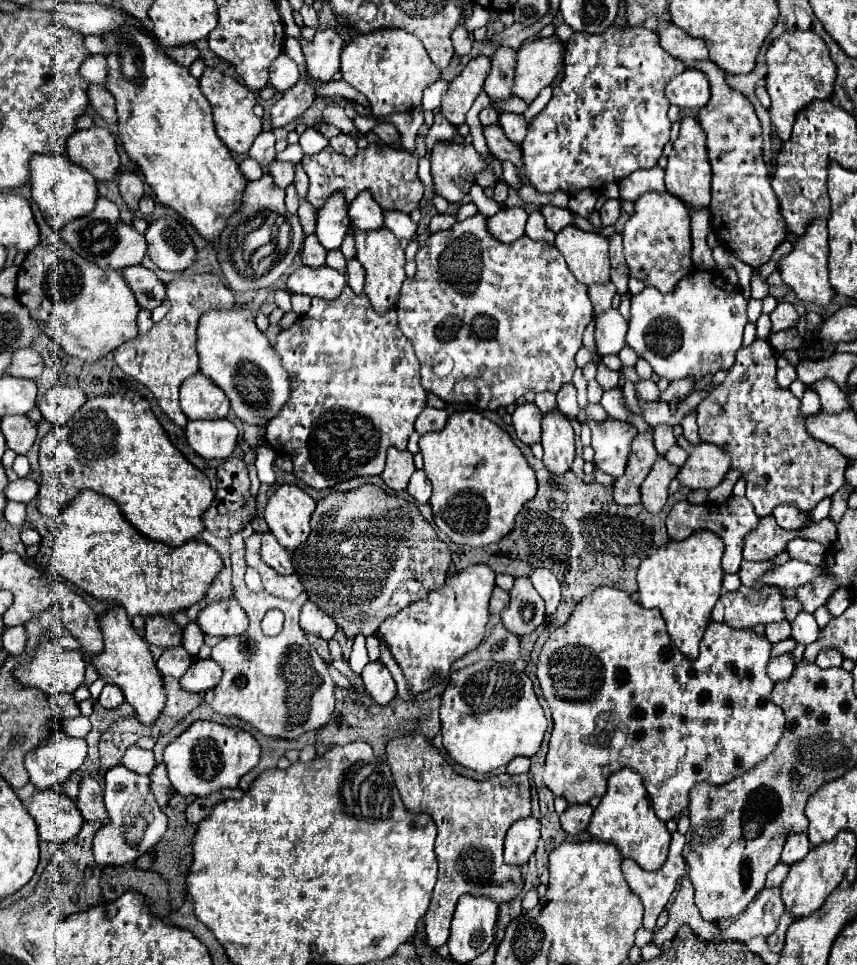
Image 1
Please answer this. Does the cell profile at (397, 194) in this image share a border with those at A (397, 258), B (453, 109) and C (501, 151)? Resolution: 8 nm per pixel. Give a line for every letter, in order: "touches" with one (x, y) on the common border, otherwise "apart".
A: apart
B: apart
C: apart

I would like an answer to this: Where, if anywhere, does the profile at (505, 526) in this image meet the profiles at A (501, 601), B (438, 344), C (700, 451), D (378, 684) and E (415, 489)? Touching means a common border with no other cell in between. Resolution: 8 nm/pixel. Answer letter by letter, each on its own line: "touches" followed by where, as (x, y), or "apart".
A: apart
B: touches (474, 407)
C: apart
D: apart
E: touches (430, 482)

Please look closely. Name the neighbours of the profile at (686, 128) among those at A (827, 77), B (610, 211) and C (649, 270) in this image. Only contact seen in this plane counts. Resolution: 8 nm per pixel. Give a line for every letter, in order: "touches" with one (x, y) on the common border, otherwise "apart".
A: apart
B: apart
C: touches (678, 197)

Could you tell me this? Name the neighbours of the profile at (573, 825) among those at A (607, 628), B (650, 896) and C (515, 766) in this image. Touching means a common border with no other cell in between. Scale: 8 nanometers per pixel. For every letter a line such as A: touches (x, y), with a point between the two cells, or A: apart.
A: touches (578, 804)
B: apart
C: apart

